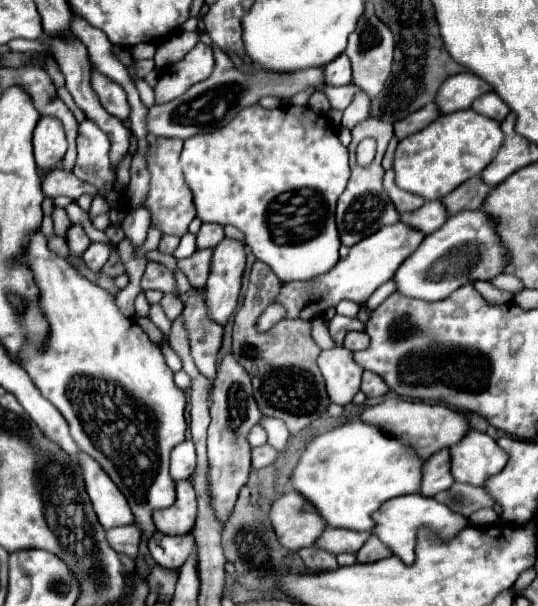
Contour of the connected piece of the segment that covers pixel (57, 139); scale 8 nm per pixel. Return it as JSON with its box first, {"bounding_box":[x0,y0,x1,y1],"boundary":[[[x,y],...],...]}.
{"bounding_box":[34,117,66,171],"boundary":[[[42,117],[34,131],[34,157],[42,171],[52,171],[66,153],[66,135],[62,123],[54,117]]]}

